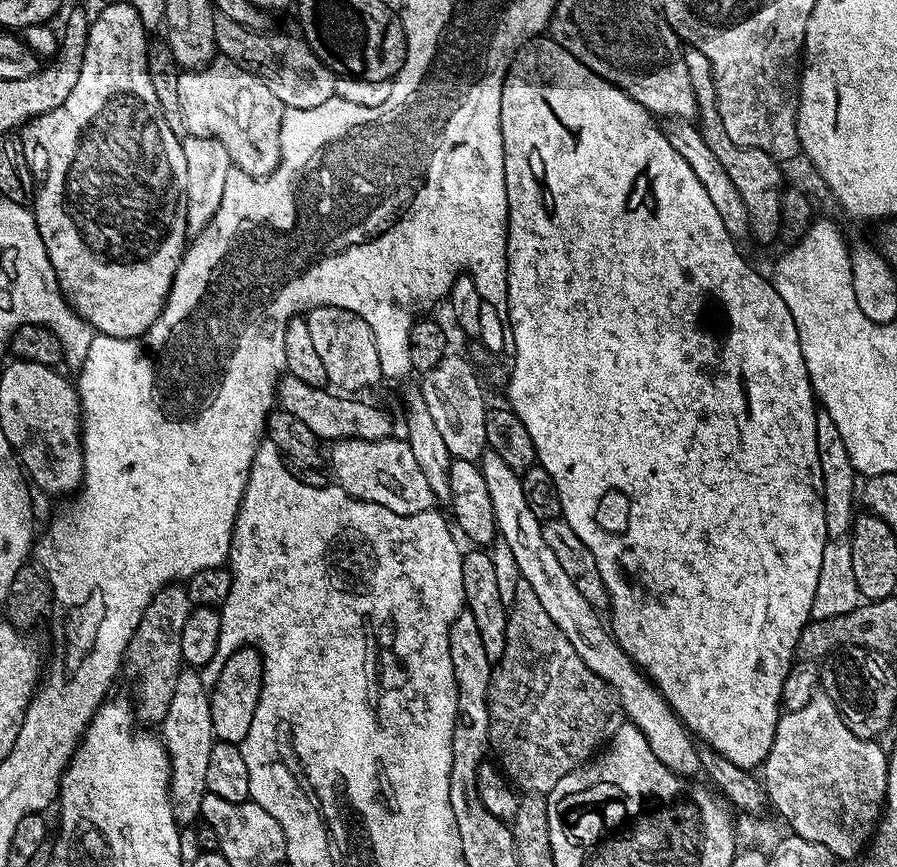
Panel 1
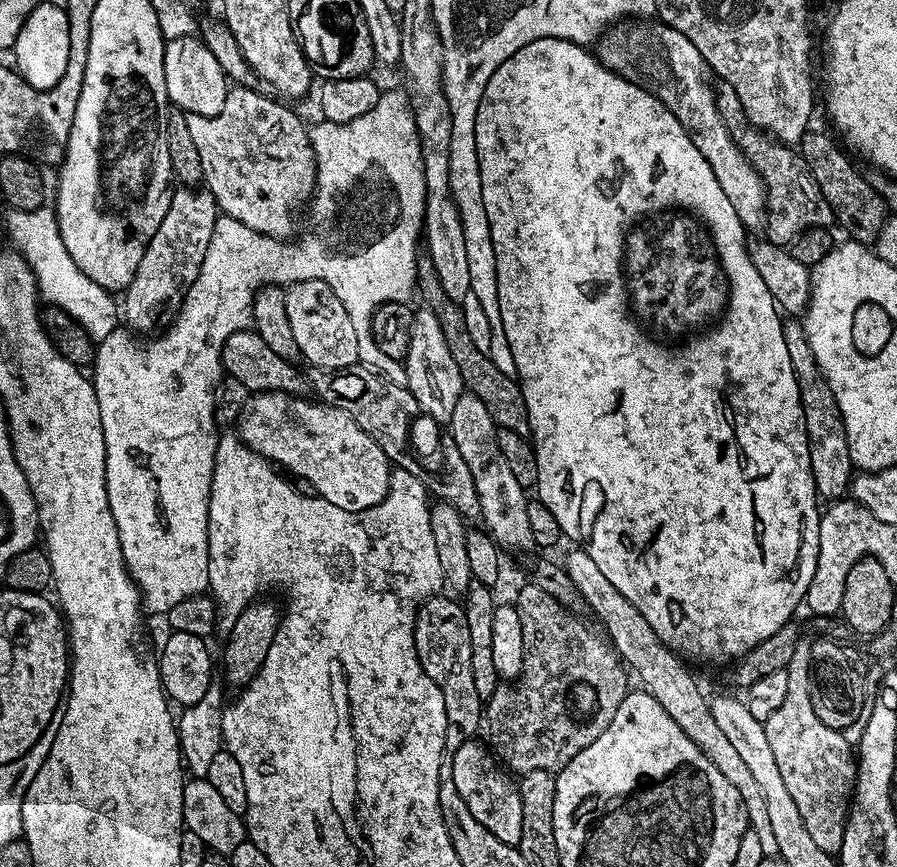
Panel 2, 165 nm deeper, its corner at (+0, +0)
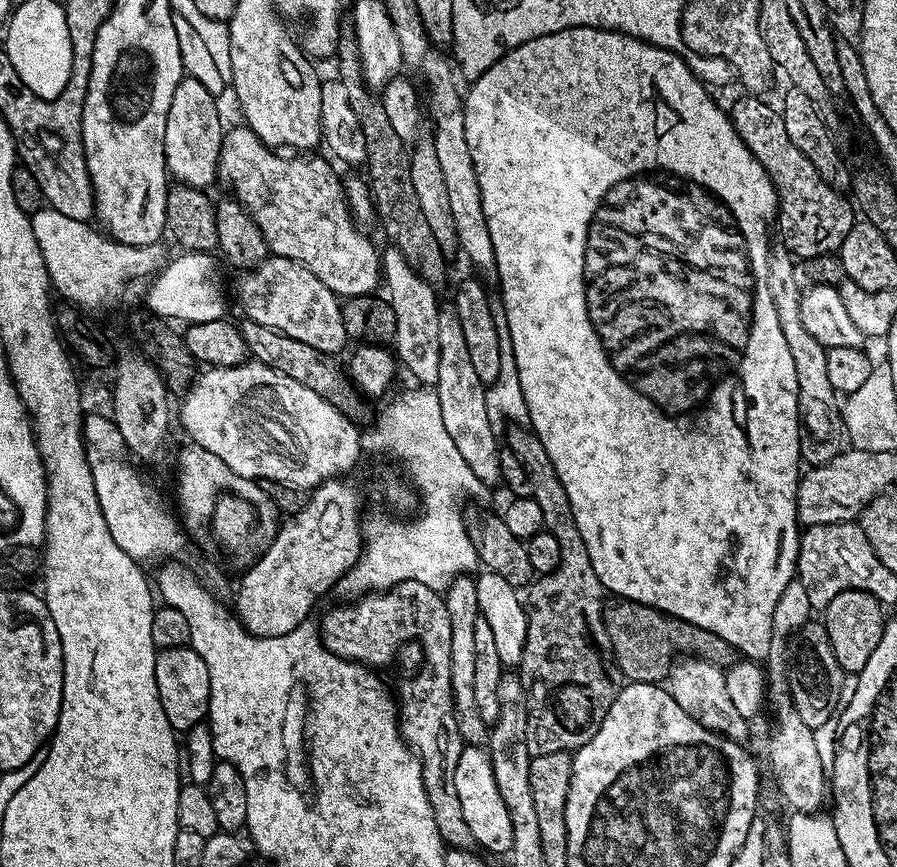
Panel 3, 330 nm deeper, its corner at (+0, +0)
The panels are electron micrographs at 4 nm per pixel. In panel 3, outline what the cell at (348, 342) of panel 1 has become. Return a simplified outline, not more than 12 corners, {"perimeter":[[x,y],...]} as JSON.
{"perimeter":[[269,255],[241,276],[247,319],[321,354],[349,343],[341,301]]}

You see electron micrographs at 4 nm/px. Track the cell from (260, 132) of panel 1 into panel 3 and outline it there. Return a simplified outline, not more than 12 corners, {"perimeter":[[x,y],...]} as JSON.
{"perimeter":[[227,129],[219,183],[271,255],[337,298],[370,296],[382,256],[340,176]]}

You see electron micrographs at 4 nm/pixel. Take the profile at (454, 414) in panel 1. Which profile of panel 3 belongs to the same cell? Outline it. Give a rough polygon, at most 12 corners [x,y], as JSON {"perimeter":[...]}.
{"perimeter":[[397,248],[382,252],[394,352],[415,383],[438,382],[437,289]]}

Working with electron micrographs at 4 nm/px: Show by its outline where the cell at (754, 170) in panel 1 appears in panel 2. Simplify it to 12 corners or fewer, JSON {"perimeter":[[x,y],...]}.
{"perimeter":[[730,82],[714,84],[730,138],[766,190],[772,244],[833,223],[795,147],[746,118]]}

